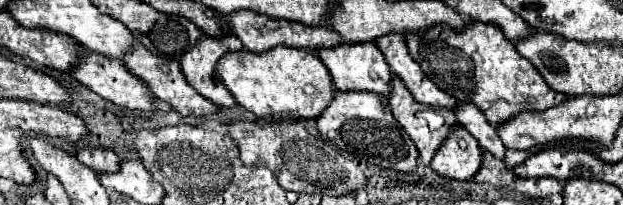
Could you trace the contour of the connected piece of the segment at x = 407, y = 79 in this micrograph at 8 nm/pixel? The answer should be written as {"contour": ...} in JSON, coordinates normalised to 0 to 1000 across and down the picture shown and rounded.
{"contour":[[[642,166],[613,176],[604,205],[604,224],[613,244],[629,351],[652,410],[665,488],[684,517],[703,517],[703,527],[722,527],[722,537],[735,517],[735,498],[722,459],[709,449],[700,410],[693,410],[693,390],[677,351],[677,332],[661,293],[661,273],[655,263],[648,176]]]}

